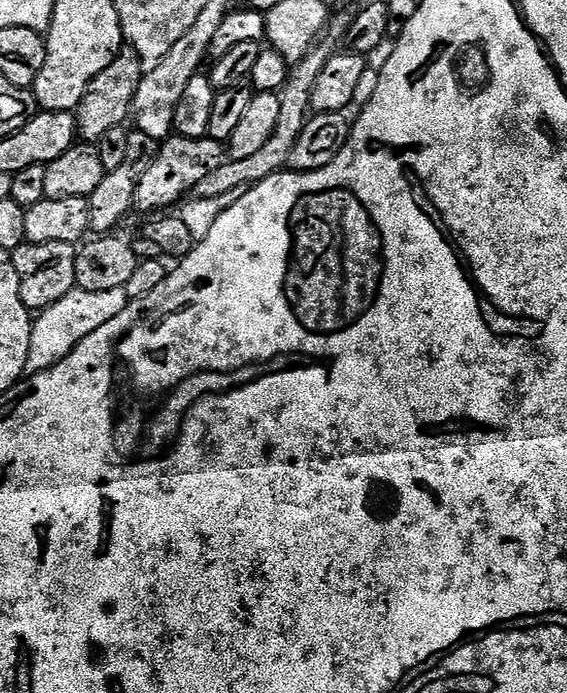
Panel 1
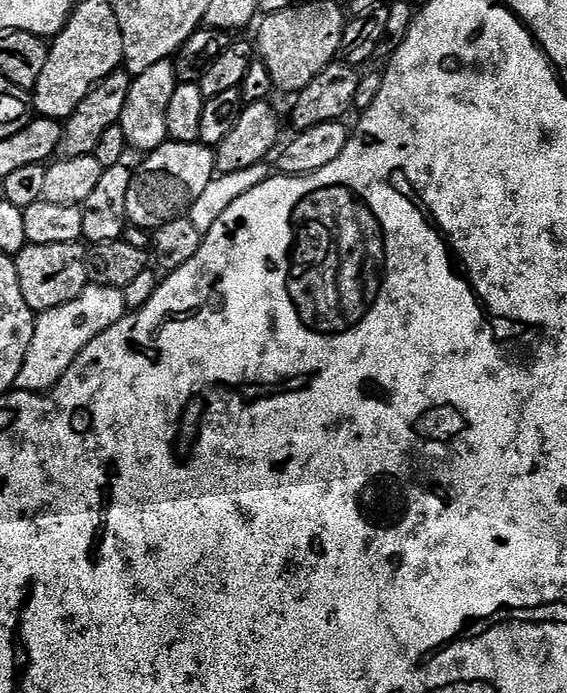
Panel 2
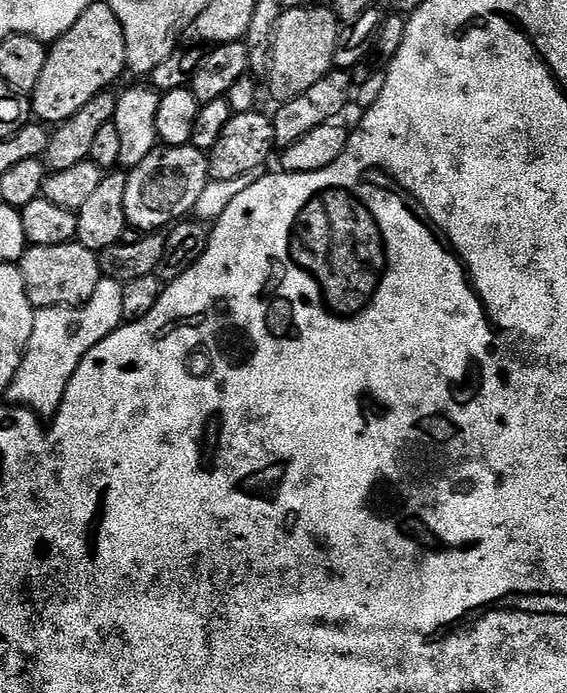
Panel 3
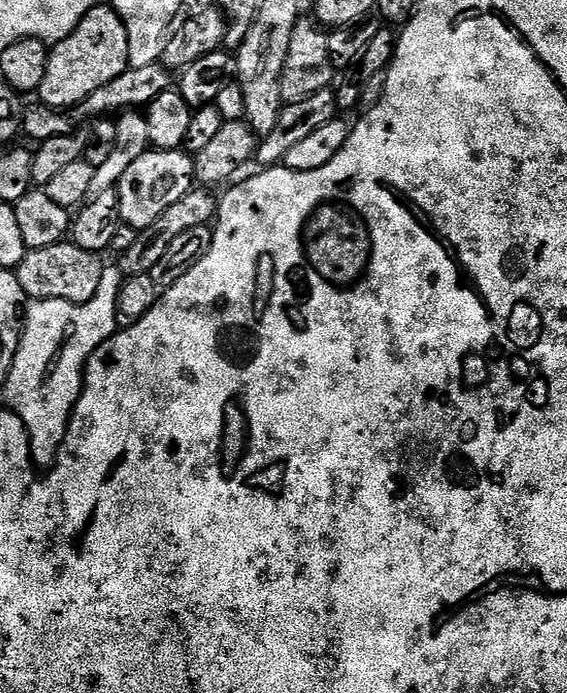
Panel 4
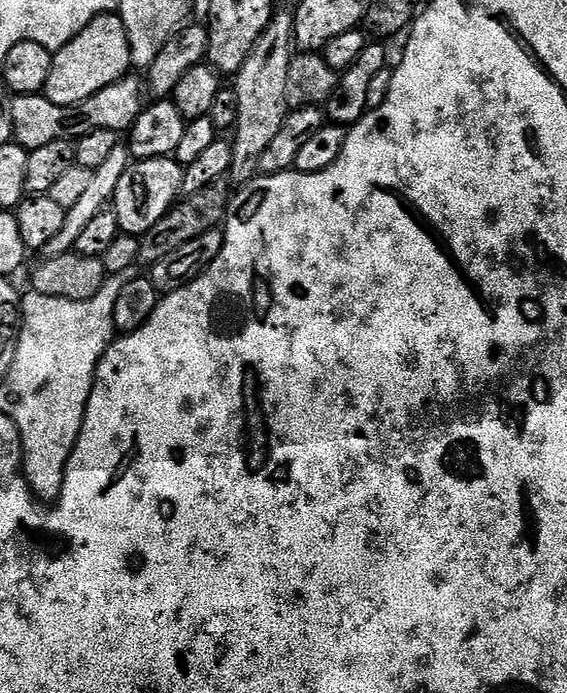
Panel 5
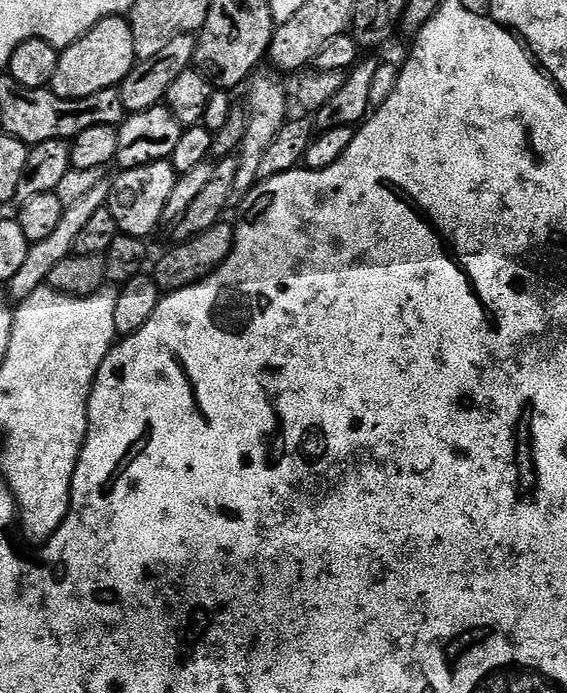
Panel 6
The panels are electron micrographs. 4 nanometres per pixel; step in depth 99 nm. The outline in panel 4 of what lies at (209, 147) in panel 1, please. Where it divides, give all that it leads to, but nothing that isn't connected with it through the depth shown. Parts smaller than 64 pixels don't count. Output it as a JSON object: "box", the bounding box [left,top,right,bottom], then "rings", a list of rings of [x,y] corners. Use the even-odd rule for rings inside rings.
{"box":[118,150,196,230],"rings":[[[149,150],[130,165],[122,174],[118,191],[120,194],[120,218],[125,225],[137,230],[150,226],[174,202],[178,202],[194,187],[196,166],[193,157],[183,150]]]}

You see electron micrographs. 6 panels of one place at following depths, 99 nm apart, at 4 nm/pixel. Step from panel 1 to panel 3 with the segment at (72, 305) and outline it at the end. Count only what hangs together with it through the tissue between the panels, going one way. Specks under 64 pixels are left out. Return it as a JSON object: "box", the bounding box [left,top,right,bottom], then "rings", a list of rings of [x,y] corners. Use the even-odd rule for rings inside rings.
{"box":[6,280,122,418],"rings":[[[117,280],[98,282],[98,290],[79,308],[41,308],[34,318],[34,330],[30,334],[28,349],[14,374],[6,393],[7,403],[28,408],[41,418],[51,418],[62,406],[66,386],[74,378],[74,370],[86,358],[86,354],[102,338],[120,327],[122,314],[122,286]]]}

